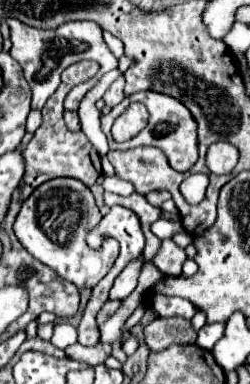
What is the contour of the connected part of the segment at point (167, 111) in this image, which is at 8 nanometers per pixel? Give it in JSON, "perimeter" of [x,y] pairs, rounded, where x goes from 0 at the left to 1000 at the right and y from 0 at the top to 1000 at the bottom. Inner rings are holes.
{"perimeter":[[[564,237],[564,242],[532,242],[532,247],[516,247],[516,253],[500,253],[500,258],[492,258],[460,284],[444,284],[428,299],[404,299],[404,336],[412,336],[412,346],[428,352],[444,388],[532,388],[532,383],[564,383],[564,378],[628,383],[628,388],[644,388],[644,393],[660,398],[668,419],[684,424],[684,435],[692,435],[700,445],[756,445],[756,440],[788,424],[788,414],[796,414],[796,393],[788,393],[788,320],[780,320],[780,310],[772,310],[772,299],[756,294],[756,284],[748,284],[724,263],[708,263],[708,258],[676,253],[676,247],[652,247],[652,242]],[[532,263],[564,263],[564,268],[596,284],[596,299],[604,299],[604,305],[596,305],[596,326],[588,326],[548,357],[500,367],[500,372],[468,372],[468,367],[444,357],[452,310],[460,310],[460,299],[484,299],[492,284],[516,279],[516,268],[532,268]]]}

